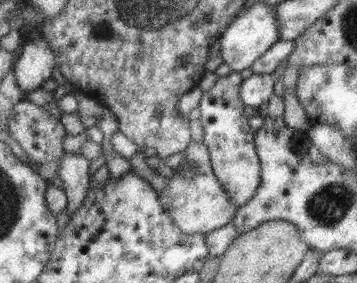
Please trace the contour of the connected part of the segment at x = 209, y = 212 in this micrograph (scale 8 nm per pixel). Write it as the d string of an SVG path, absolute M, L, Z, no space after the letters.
M190 140L187 143L187 146L182 150L182 160L174 170L176 173L168 177L164 190L156 193L164 211L169 214L171 223L184 236L206 235L208 232L232 222L237 208L214 177L208 148L202 141Z

